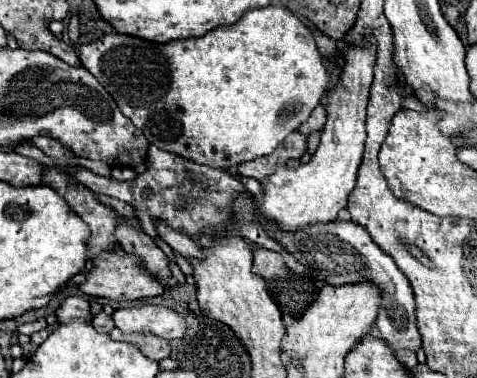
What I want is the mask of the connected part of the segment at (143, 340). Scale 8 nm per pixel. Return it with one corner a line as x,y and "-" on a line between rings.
113,328
113,332
109,334
111,340
119,340
119,342
127,342
133,344
137,348
141,348
141,352
145,352
145,356
149,356
151,360
163,360
169,356
171,346
167,340
159,338
159,336
149,336
149,334
125,334
119,328

